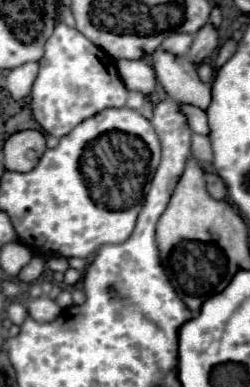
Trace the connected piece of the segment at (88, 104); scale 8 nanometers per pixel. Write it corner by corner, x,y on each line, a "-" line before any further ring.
57,23
45,43
45,55
39,61
39,75
31,89
31,111
41,129
53,137
67,135
83,119
97,115
107,107
123,107
127,89
119,79
115,59
95,47
83,33
65,23

